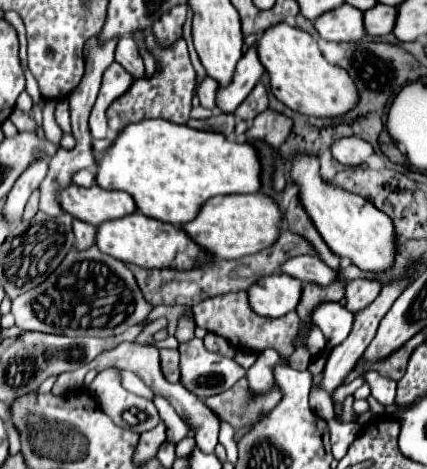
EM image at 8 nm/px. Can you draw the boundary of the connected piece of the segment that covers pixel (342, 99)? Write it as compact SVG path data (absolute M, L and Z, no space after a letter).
M279 23L267 29L257 45L259 59L271 77L271 91L289 109L303 115L329 119L349 113L351 109L355 109L355 105L359 105L359 91L355 79L343 67L331 65L323 57L317 41L307 31L291 27L287 23Z

